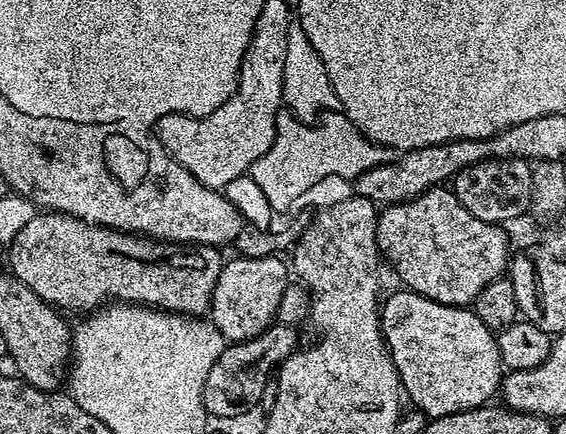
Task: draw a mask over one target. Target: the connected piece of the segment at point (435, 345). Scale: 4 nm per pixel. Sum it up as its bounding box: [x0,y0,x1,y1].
[381,289,465,417]

